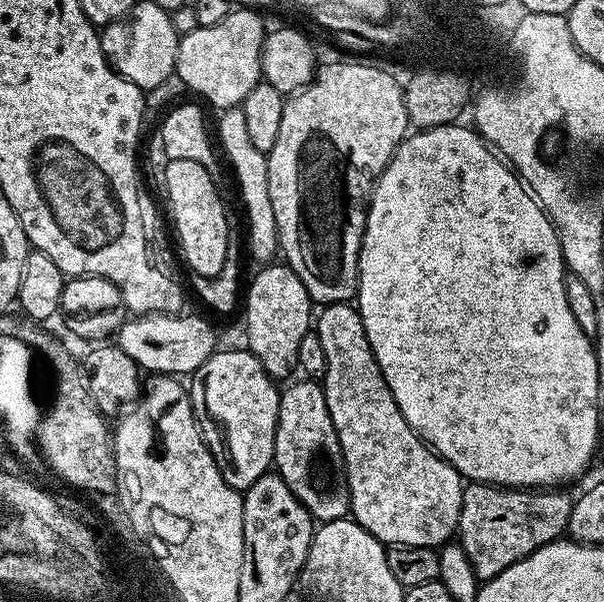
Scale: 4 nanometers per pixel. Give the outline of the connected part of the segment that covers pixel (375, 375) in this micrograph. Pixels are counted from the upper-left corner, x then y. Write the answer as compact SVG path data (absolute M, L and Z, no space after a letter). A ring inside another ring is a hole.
M337 301L333 305L325 305L322 310L322 313L320 310L316 314L315 331L319 335L319 343L323 343L323 355L327 355L327 367L325 368L323 378L323 388L325 398L327 399L327 411L331 415L331 423L335 423L335 431L339 435L339 443L341 444L343 459L345 460L345 474L347 475L347 483L349 484L349 508L351 510L351 517L386 547L391 545L414 545L415 547L427 547L431 549L446 544L457 532L459 511L463 507L463 491L465 490L465 485L463 484L461 474L458 473L456 467L449 465L444 459L437 456L417 436L417 432L407 423L407 419L403 419L403 411L399 411L397 400L393 398L391 391L387 387L383 371L371 351L371 343L367 343L367 331L363 331L363 319L361 318L360 311L352 304L343 301Z

